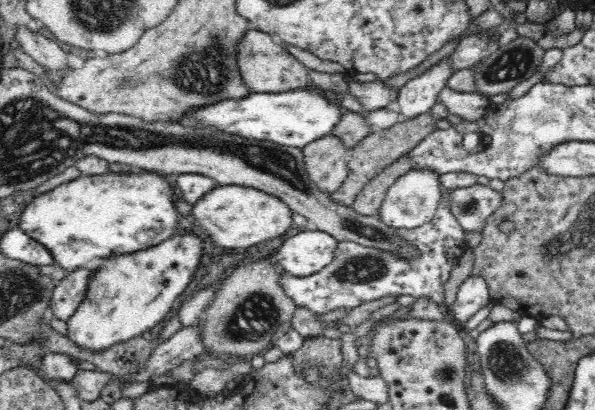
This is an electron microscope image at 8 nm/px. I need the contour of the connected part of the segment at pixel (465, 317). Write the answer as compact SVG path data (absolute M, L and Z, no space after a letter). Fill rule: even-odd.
M469 275L459 286L457 299L451 305L455 322L457 324L467 322L489 302L491 302L491 299L487 279L483 275Z

